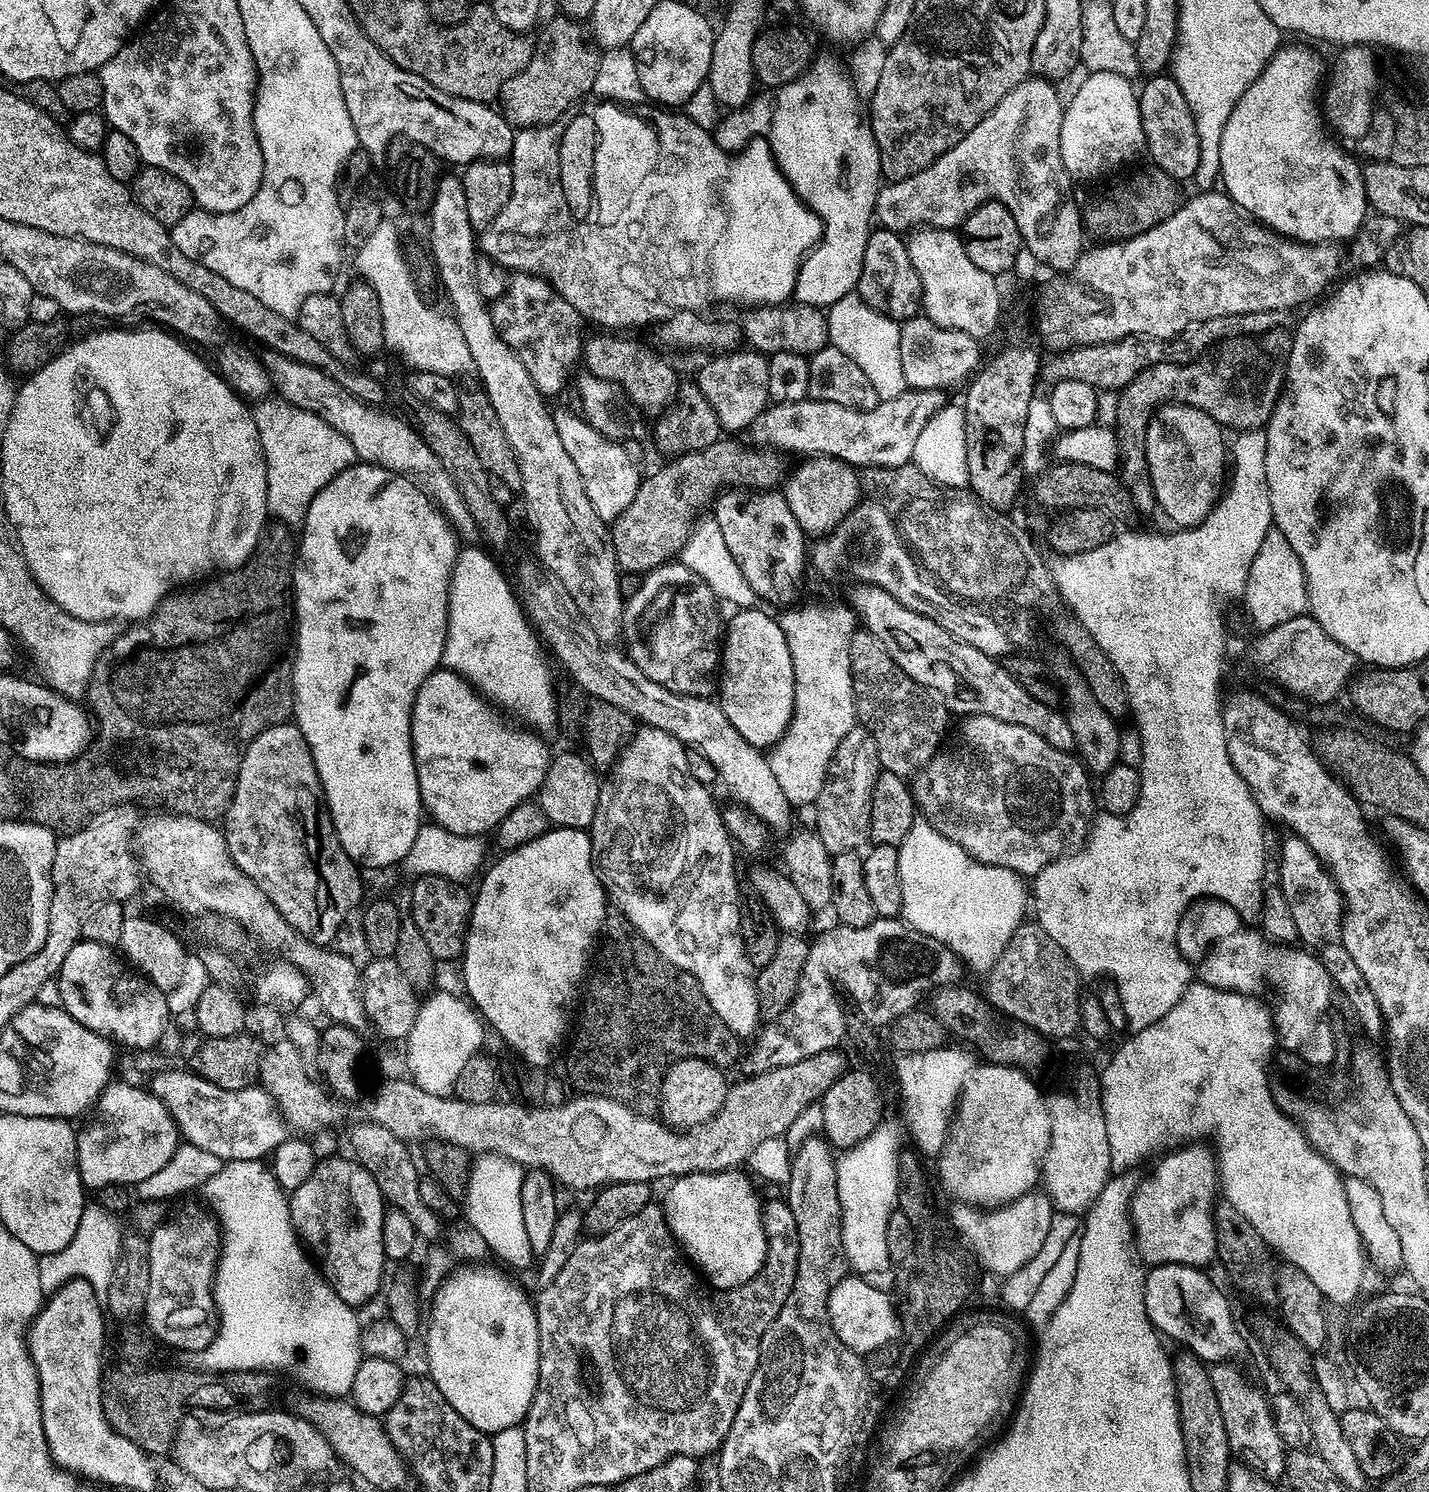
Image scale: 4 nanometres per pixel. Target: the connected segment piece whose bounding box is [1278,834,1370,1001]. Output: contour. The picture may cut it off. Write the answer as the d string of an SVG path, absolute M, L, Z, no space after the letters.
M1295 834L1289 835L1289 837L1289 840L1280 848L1280 877L1278 877L1278 883L1288 903L1288 912L1291 914L1296 927L1296 936L1299 939L1304 939L1305 942L1303 941L1303 943L1324 963L1324 968L1332 979L1333 985L1339 991L1341 988L1343 999L1348 1001L1352 994L1358 994L1360 990L1364 990L1364 987L1366 987L1366 990L1370 990L1370 986L1366 986L1366 978L1362 978L1362 970L1358 970L1358 966L1354 966L1354 958L1350 958L1350 954L1345 950L1342 942L1342 934L1340 933L1342 923L1340 891L1336 888L1336 884L1332 881L1332 876L1324 867L1324 863L1316 857L1314 850L1310 850L1310 846L1306 841Z

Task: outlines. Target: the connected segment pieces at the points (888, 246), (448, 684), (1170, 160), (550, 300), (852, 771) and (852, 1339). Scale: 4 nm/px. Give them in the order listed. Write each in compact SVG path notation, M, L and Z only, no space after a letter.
M882 227L869 232L866 254L862 254L858 295L871 308L897 322L908 320L921 311L922 293L918 270L914 270L914 262L910 262L908 245L901 233Z
M441 666L424 679L412 707L412 756L416 759L416 777L418 778L423 807L426 809L427 815L429 812L432 815L429 817L439 824L441 828L459 836L483 837L484 832L490 831L492 827L495 829L500 826L508 814L515 811L517 807L525 802L531 801L539 793L540 787L544 785L544 775L547 774L550 763L550 752L544 749L543 744L538 740L540 739L539 737L533 736L534 738L532 738L531 733L525 732L526 734L523 735L507 728L487 706L489 707L485 697L477 692L464 677L459 676L458 673L453 672L447 666Z
M1152 74L1138 92L1140 117L1144 123L1146 152L1152 155L1155 167L1175 178L1195 177L1198 170L1198 130L1178 82L1168 74Z
M516 276L508 284L508 293L490 308L500 336L518 354L526 366L532 384L541 396L556 396L568 384L568 375L581 363L586 339L580 333L582 317L571 301L557 291L551 279L540 276Z
M854 726L848 731L846 738L838 742L838 750L834 750L832 761L828 764L828 777L824 779L824 785L814 805L816 837L832 856L855 852L869 843L870 798L874 794L874 782L880 771L882 769L878 746L874 738L864 727Z
M856 1274L845 1275L843 1280L834 1285L828 1299L828 1317L832 1329L846 1347L853 1348L861 1354L893 1343L898 1336L897 1309L894 1307L893 1297L891 1295L888 1297L882 1289L875 1288L864 1280L867 1279Z

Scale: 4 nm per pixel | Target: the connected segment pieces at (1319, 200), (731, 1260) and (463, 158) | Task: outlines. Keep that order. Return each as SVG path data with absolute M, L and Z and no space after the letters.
M1287 46L1277 48L1276 52L1269 57L1268 64L1261 69L1258 78L1236 99L1234 110L1222 130L1222 150L1220 151L1219 179L1222 181L1222 184L1224 180L1224 185L1222 185L1223 191L1232 197L1232 201L1240 208L1243 208L1245 212L1255 217L1255 219L1268 225L1273 231L1278 231L1282 234L1310 242L1331 240L1330 238L1344 238L1350 235L1353 237L1356 233L1359 233L1366 219L1364 208L1367 209L1369 207L1368 198L1364 194L1364 173L1361 165L1359 163L1356 165L1355 158L1347 156L1347 154L1324 133L1326 120L1322 115L1321 105L1318 103L1318 93L1321 91L1321 88L1322 76L1320 80L1320 60L1310 49L1287 48Z
M736 1170L727 1172L697 1172L671 1181L672 1189L662 1200L662 1207L683 1251L691 1263L706 1277L711 1287L737 1288L758 1274L768 1256L768 1239L764 1236L764 1222L760 1204L752 1193L752 1184Z
M445 92L441 96L422 96L426 102L432 102L434 108L428 112L430 116L430 150L435 155L440 155L449 160L452 164L463 166L472 163L474 160L481 158L508 158L512 155L512 143L516 141L516 132L513 125L504 119L503 115L495 107L487 108L486 105L480 104L479 99L463 100L457 96L451 96Z

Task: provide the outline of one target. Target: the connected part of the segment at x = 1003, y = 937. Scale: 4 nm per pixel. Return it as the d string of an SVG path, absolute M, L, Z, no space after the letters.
M917 818L914 826L910 826L910 834L906 834L906 838L898 845L900 854L900 881L902 882L902 902L904 903L903 919L907 921L909 927L916 928L925 936L932 938L941 944L948 945L961 961L976 964L981 960L984 966L991 966L998 957L1004 952L1004 947L1010 942L1010 938L1020 927L1024 916L1024 903L1029 903L1030 896L1026 891L1025 877L1020 873L1010 870L1009 868L999 868L993 864L983 864L981 860L976 860L973 856L969 856L966 850L962 850L962 846L958 846L954 842L950 842L950 838L942 838L942 834L938 834L938 830L934 830L934 826L930 826L928 821L923 818Z

